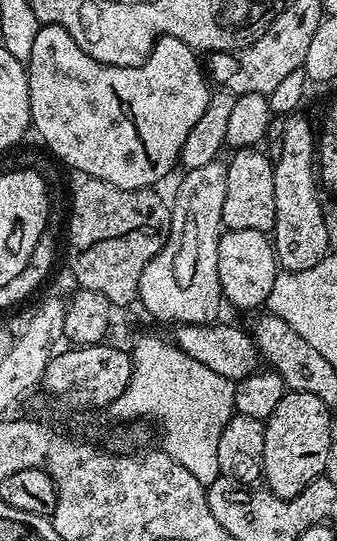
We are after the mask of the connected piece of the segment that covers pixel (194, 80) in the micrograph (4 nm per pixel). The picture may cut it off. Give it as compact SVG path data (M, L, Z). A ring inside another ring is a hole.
M43 25L39 33L35 33L27 64L32 130L37 130L42 141L67 166L74 167L74 172L123 189L152 188L173 166L178 166L183 141L187 141L187 133L195 129L195 121L203 117L209 104L211 87L202 60L200 63L197 59L200 59L198 52L183 41L162 35L143 65L109 67L90 57L67 29Z

